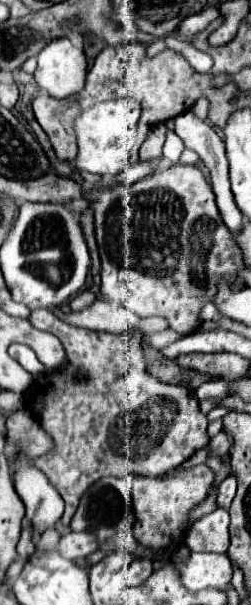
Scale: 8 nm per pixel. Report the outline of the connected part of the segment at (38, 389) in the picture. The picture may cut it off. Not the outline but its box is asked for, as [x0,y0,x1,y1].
[25,309,209,529]

